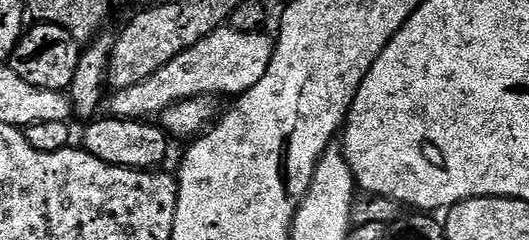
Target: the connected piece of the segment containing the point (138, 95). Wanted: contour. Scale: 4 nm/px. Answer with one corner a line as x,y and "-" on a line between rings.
221,28
210,36
198,40
186,52
174,56
170,64
158,68
154,76
150,76
142,84
134,84
130,88
122,88
111,95
113,118
131,118
144,120
153,114
159,116
166,108
187,98
201,96
217,96
216,94
245,94
262,76
266,76
266,68
270,68
273,39
264,32
247,34
231,28

